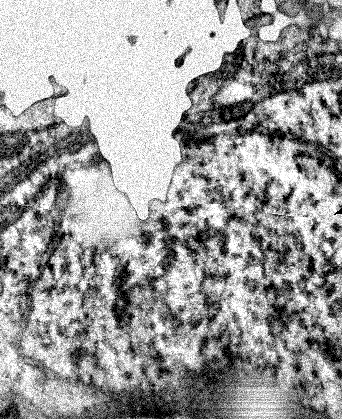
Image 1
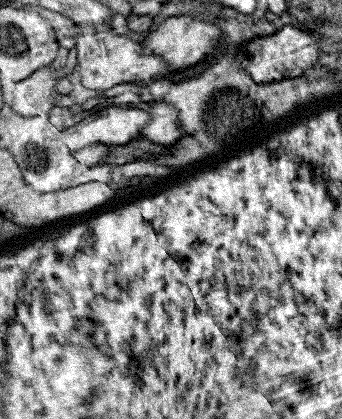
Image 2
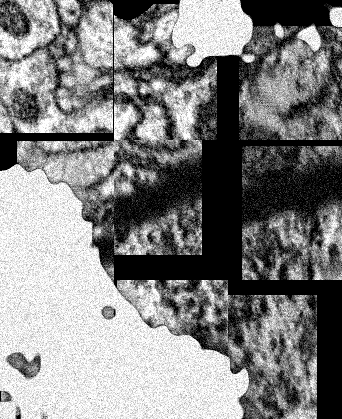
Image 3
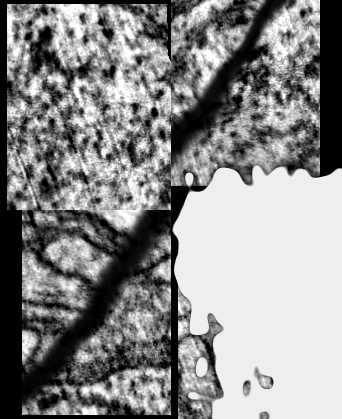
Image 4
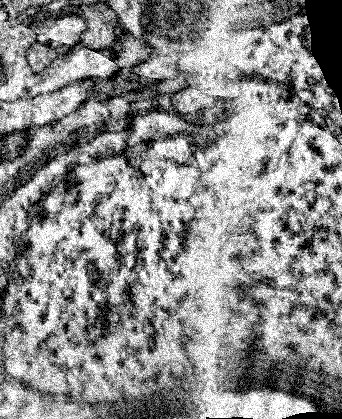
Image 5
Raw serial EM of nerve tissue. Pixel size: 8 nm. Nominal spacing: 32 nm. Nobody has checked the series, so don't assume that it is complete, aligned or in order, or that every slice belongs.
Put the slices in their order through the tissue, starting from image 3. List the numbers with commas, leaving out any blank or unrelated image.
3, 2, 1, 5, 4

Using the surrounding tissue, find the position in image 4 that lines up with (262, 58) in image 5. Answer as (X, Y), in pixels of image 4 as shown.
(148, 397)

